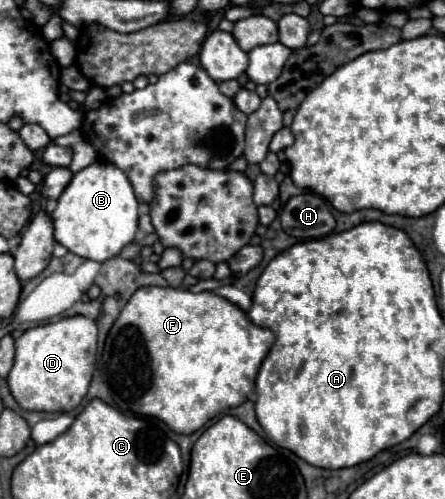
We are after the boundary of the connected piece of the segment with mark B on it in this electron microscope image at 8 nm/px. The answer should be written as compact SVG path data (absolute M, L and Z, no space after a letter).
M95 161L73 173L53 211L55 239L71 253L99 263L119 255L119 251L135 239L137 221L139 201L135 199L133 187L121 169L107 161Z

